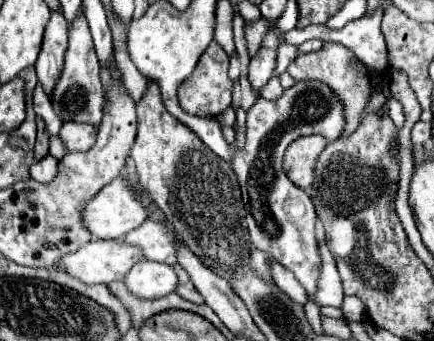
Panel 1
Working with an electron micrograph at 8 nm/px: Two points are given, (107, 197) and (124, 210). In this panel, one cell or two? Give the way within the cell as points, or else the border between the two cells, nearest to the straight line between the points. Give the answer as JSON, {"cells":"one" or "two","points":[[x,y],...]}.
{"cells":"one","points":[[113,206]]}

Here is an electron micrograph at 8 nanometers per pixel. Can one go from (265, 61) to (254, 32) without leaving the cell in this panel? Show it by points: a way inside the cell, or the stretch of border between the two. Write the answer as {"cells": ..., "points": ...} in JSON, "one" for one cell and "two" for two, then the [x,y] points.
{"cells":"two","points":[[251,58],[255,58],[257,56],[257,53],[262,49],[263,39],[266,37],[267,31],[270,29],[270,26],[272,26],[273,23]]}

